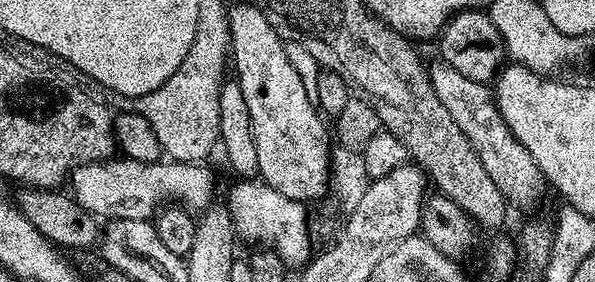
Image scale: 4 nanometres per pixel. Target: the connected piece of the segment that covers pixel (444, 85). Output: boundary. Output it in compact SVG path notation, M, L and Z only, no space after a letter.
M436 62L428 68L428 77L432 79L434 94L438 94L438 102L446 106L450 118L454 118L454 123L458 125L458 130L466 134L470 146L482 158L482 166L486 169L486 174L502 190L505 201L509 205L517 204L520 208L528 208L531 204L536 204L540 200L540 194L546 189L546 181L538 162L530 158L530 150L514 138L510 126L502 118L502 114L496 105L496 98L493 89L488 84L474 82L458 70L449 68L443 62Z

